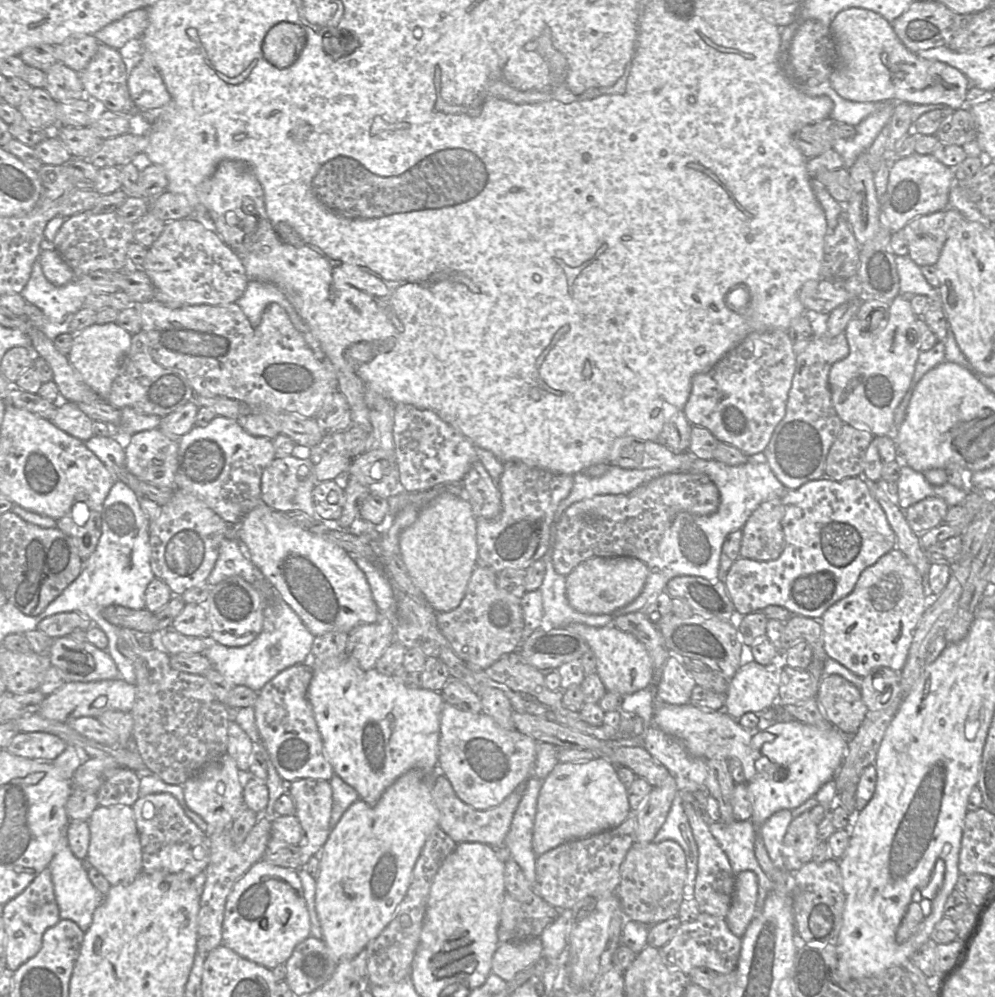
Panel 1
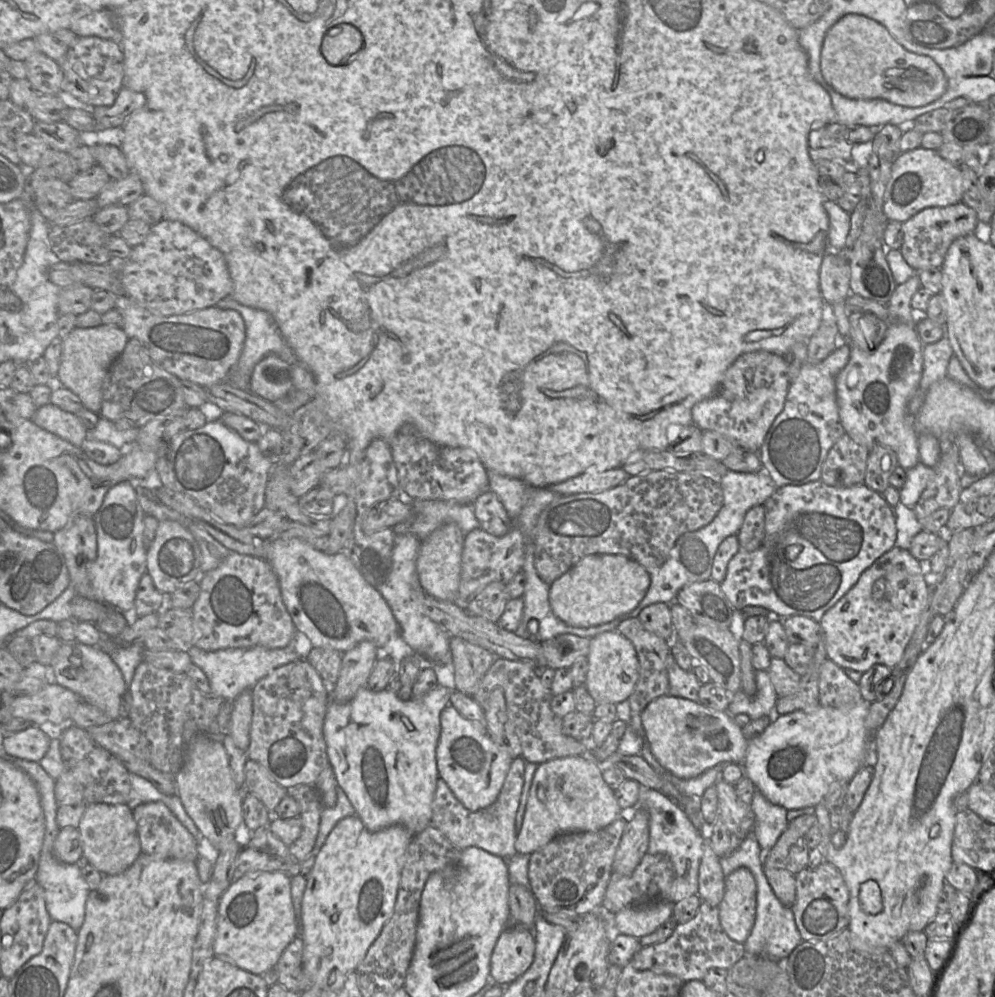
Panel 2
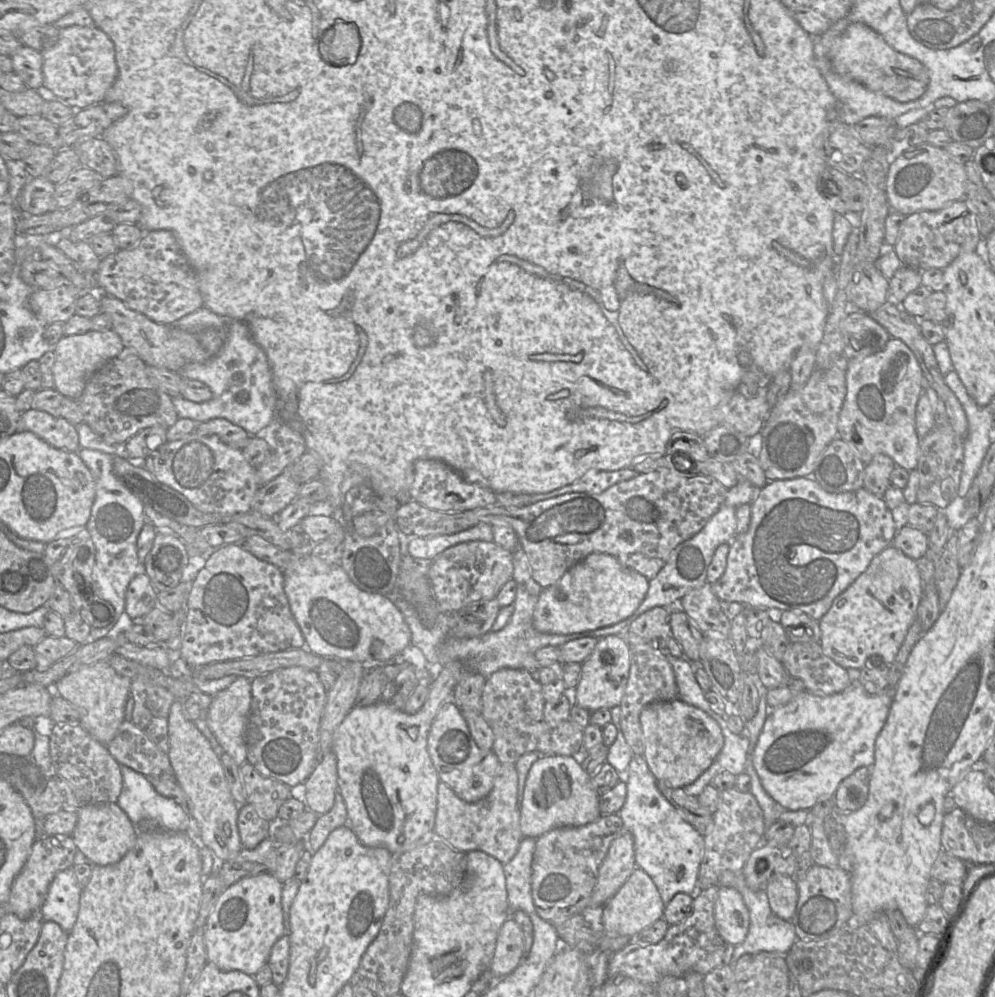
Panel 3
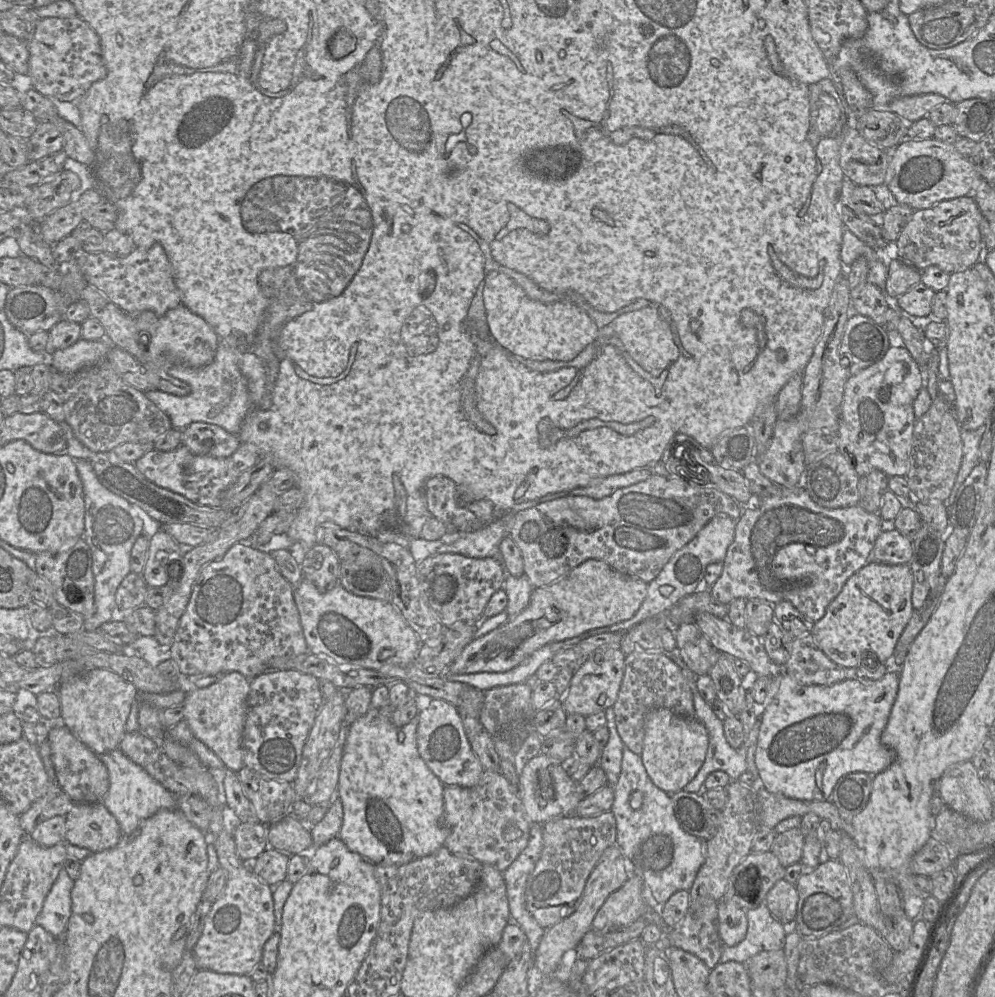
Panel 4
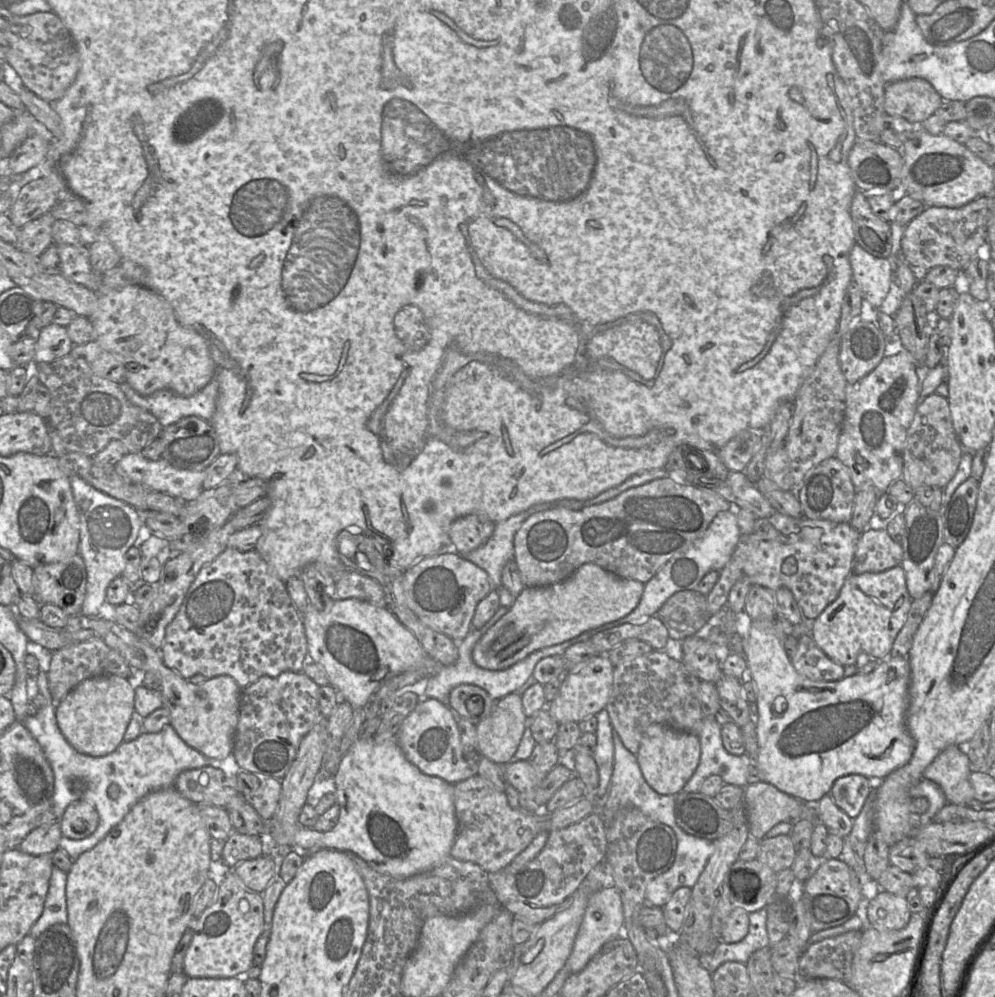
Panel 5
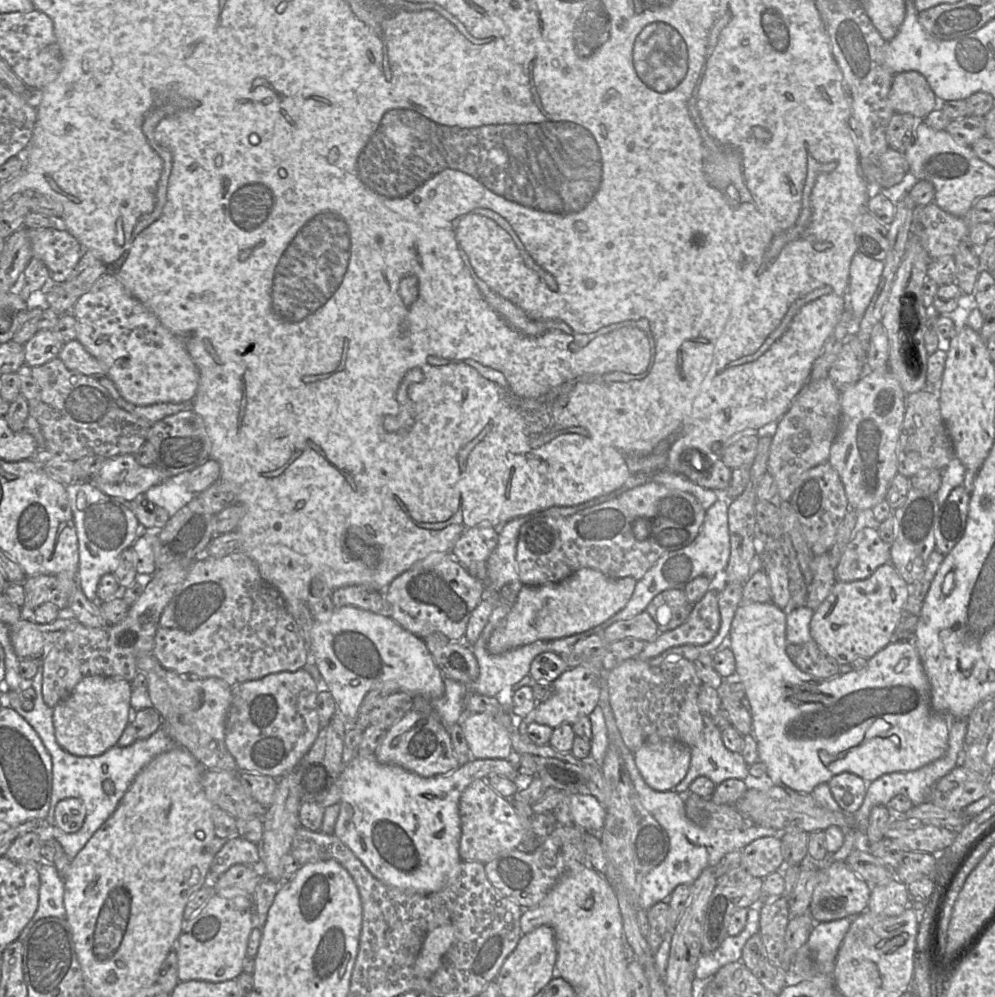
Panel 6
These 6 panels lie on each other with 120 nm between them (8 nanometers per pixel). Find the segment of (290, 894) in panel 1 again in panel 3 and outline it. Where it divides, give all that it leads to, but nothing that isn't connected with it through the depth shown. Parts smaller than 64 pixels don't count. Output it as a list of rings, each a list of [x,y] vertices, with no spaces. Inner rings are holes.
[[[263,872],[226,888],[204,927],[208,962],[223,971],[238,970],[251,976],[268,964],[273,945],[284,935],[282,884],[271,872]]]

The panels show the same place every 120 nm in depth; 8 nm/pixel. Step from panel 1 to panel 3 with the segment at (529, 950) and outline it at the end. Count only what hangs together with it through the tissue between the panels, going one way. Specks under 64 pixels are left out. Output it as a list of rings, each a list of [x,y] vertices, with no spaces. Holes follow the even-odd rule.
[[[509,917],[498,932],[490,975],[495,980],[505,977],[518,967],[524,957],[523,932],[517,922]]]

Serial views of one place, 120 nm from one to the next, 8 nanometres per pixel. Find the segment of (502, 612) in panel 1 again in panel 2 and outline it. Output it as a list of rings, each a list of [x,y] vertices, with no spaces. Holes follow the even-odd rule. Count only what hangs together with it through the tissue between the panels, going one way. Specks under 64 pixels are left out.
[[[455,636],[450,637],[450,649],[454,688],[473,696],[481,679],[496,660],[496,656],[478,645]]]

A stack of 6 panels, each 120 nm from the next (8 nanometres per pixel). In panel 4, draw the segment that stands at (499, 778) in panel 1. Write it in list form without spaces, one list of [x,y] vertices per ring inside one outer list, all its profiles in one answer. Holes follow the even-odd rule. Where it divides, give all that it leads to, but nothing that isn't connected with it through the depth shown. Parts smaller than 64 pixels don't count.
[[[432,699],[429,705],[418,712],[416,730],[417,748],[430,770],[445,785],[472,787],[485,771],[466,736],[458,710],[451,703]]]

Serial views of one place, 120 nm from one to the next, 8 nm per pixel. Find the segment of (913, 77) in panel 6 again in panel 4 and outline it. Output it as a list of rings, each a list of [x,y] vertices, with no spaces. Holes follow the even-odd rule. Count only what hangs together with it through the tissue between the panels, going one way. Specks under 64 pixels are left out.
[[[936,93],[903,96],[890,102],[888,109],[908,122],[927,117],[929,112],[946,102],[947,99]]]

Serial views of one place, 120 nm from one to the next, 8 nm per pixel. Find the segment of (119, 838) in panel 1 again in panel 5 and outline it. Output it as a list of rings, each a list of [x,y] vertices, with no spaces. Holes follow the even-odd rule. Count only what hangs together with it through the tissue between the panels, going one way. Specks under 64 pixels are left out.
[[[75,801],[65,809],[59,823],[64,837],[75,840],[84,839],[97,829],[99,814],[89,802]]]

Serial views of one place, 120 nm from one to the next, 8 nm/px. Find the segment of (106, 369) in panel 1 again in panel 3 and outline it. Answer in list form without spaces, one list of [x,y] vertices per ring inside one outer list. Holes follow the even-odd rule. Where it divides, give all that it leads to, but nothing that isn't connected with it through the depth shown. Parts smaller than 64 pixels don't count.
[[[90,330],[84,334],[63,336],[53,347],[55,363],[53,366],[54,389],[63,396],[77,400],[82,394],[88,379],[107,361],[117,356],[123,349],[119,335],[112,330]]]

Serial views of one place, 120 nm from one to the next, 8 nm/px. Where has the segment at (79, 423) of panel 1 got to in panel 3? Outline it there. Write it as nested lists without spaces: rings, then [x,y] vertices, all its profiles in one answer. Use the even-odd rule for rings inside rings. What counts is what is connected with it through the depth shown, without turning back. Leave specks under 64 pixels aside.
[[[30,409],[22,413],[16,432],[29,431],[54,448],[78,453],[79,438],[75,427],[62,417]]]

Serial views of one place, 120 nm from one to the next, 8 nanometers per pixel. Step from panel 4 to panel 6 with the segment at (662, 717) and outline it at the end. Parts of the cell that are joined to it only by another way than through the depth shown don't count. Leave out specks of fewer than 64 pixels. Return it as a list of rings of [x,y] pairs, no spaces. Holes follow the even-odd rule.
[[[651,735],[633,755],[645,783],[664,792],[673,790],[686,776],[691,748],[672,738]]]

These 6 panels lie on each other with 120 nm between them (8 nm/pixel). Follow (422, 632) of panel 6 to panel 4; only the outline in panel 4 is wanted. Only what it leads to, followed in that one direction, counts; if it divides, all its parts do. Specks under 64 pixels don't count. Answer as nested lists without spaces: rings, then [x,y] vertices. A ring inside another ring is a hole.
[[[440,553],[417,563],[421,589],[429,605],[446,628],[457,622],[479,624],[491,596],[503,587],[506,571],[500,558],[471,558],[455,553]]]

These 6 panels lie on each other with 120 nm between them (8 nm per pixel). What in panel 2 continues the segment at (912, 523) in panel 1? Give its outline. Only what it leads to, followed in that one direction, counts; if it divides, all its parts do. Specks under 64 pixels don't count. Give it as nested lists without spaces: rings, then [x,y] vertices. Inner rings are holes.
[[[942,459],[933,467],[933,475],[927,483],[913,510],[918,520],[929,516],[940,508],[952,509],[958,502],[962,490],[962,463]]]

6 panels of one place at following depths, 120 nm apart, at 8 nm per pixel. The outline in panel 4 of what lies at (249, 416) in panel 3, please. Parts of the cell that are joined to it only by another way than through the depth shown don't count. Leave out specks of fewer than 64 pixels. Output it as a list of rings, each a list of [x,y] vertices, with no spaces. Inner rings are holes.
[[[218,339],[216,353],[210,364],[202,368],[191,368],[173,363],[166,369],[166,373],[191,387],[191,392],[185,396],[177,396],[158,389],[145,391],[146,397],[169,417],[172,428],[183,429],[193,422],[206,422],[238,434],[249,411],[250,399],[246,380],[225,342]]]

